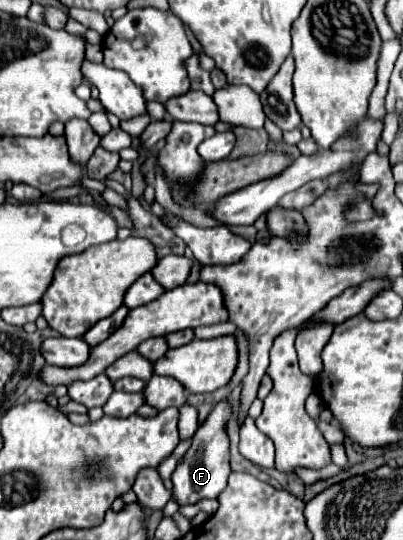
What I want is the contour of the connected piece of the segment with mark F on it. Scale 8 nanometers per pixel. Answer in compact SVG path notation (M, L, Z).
M222 401L208 415L208 419L198 427L192 447L184 455L184 463L178 465L172 475L172 483L174 483L172 497L178 505L212 499L212 497L218 497L220 491L224 491L228 483L228 475L230 475L230 443L228 443L228 435L224 429L228 417L230 417L230 405Z

